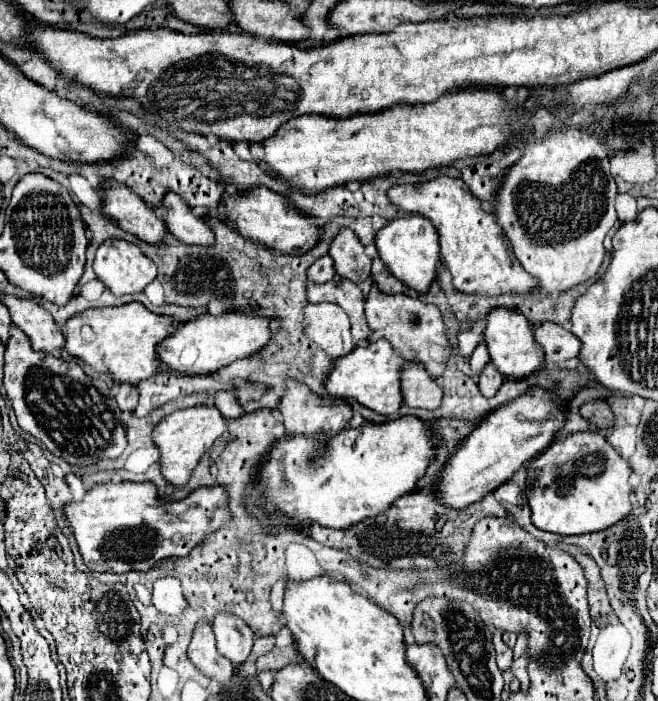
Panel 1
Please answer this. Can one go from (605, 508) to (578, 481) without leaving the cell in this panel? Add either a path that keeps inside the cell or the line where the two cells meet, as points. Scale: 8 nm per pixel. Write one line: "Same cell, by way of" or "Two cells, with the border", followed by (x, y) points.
Same cell, by way of (593, 495)

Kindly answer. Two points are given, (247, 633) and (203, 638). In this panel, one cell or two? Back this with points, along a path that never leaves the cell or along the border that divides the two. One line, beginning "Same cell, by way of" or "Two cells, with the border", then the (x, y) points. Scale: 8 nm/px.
Two cells, with the border (211, 622), (213, 632), (215, 633), (217, 648), (219, 649), (219, 652), (223, 656), (226, 656), (234, 665)

